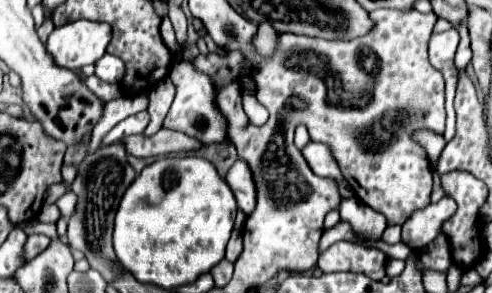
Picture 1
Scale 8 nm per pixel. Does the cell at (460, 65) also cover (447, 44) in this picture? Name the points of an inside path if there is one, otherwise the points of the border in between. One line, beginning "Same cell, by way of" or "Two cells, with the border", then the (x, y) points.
Two cells, with the border (458, 29), (460, 35), (460, 43), (457, 52), (454, 56), (454, 64), (455, 69), (457, 70), (457, 73), (459, 75)

